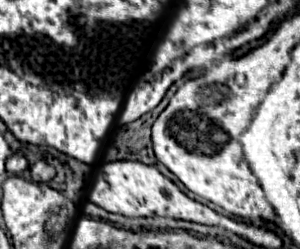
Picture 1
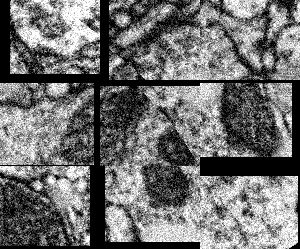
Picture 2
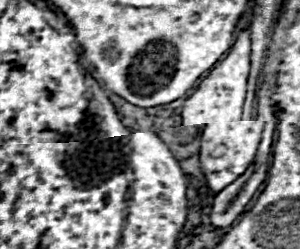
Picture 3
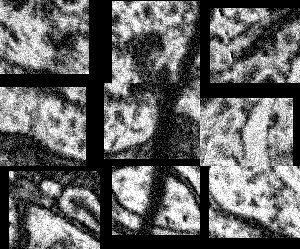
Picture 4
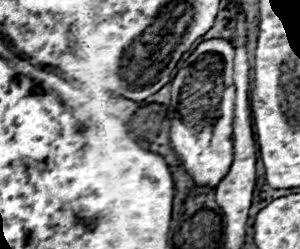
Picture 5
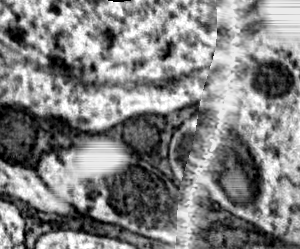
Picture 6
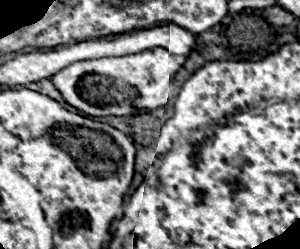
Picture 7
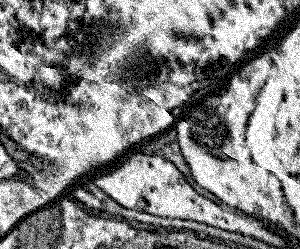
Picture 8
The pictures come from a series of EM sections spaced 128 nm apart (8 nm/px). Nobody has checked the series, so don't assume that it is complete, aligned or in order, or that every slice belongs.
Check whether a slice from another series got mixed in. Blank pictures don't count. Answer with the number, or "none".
2

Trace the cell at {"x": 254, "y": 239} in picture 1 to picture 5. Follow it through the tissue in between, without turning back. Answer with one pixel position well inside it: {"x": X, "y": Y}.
{"x": 201, "y": 132}

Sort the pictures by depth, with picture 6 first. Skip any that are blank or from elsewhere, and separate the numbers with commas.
6, 5, 7, 4, 3, 8, 1

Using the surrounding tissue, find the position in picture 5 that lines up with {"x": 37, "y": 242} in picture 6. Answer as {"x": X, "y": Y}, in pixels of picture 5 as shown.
{"x": 280, "y": 179}

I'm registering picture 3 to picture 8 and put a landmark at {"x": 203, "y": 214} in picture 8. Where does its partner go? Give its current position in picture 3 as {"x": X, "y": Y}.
{"x": 234, "y": 69}

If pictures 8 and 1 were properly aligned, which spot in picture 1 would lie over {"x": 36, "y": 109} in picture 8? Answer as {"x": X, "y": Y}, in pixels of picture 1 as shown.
{"x": 31, "y": 94}

